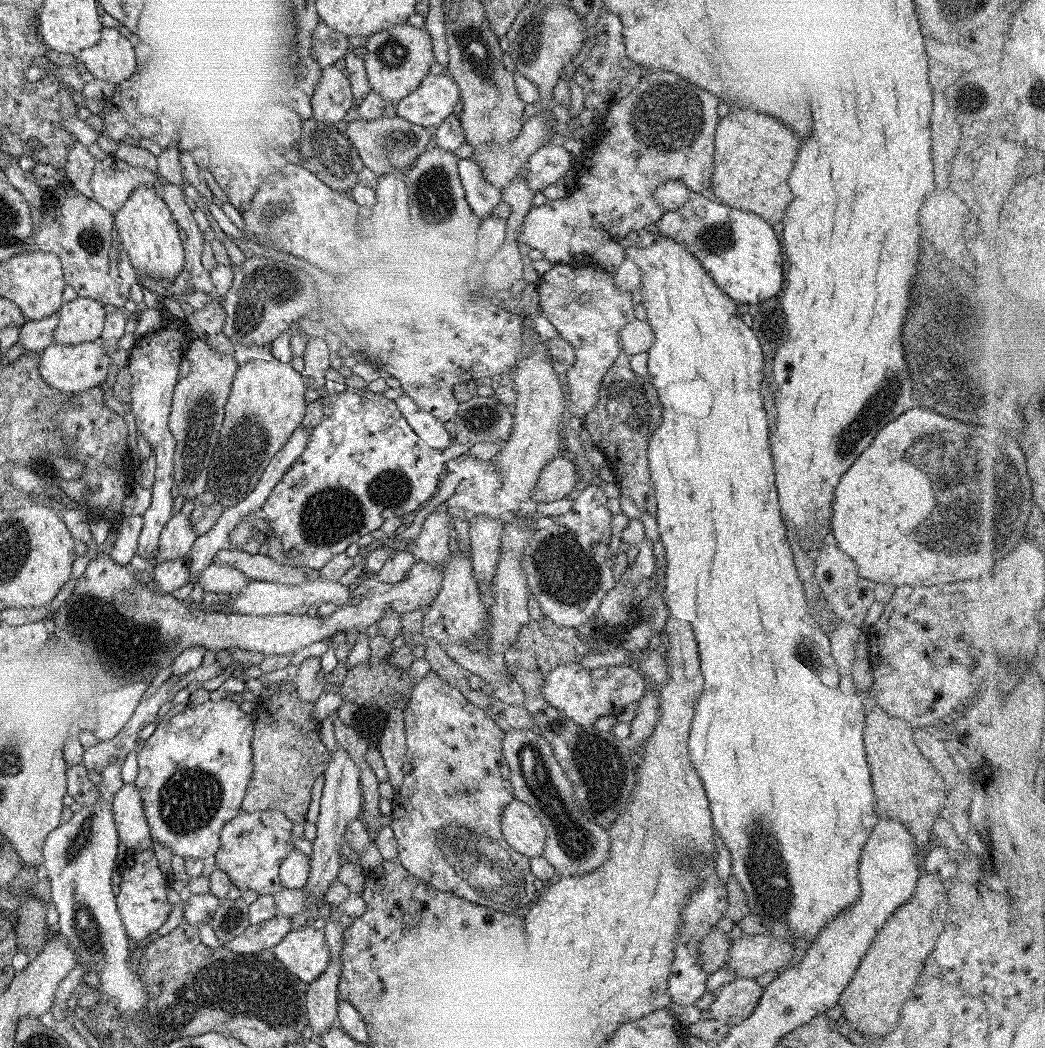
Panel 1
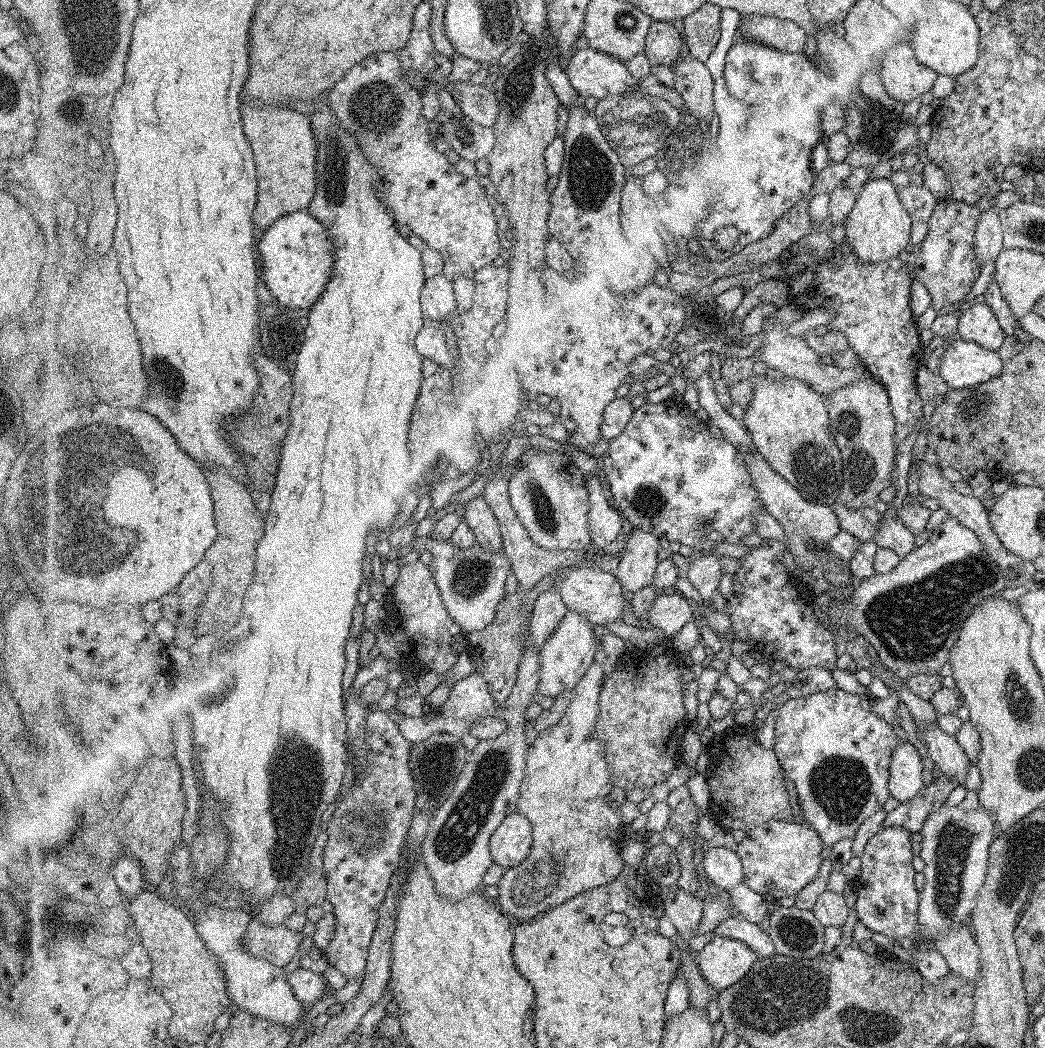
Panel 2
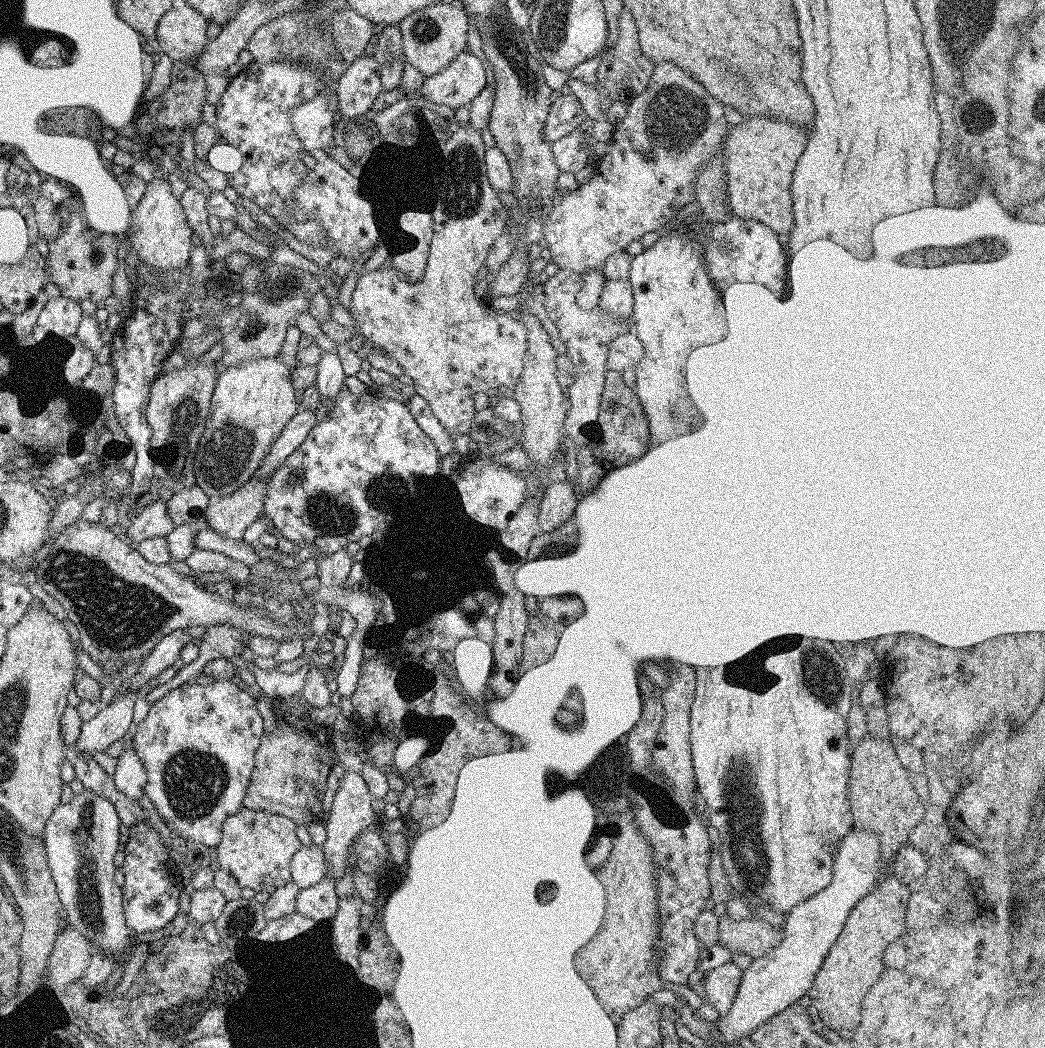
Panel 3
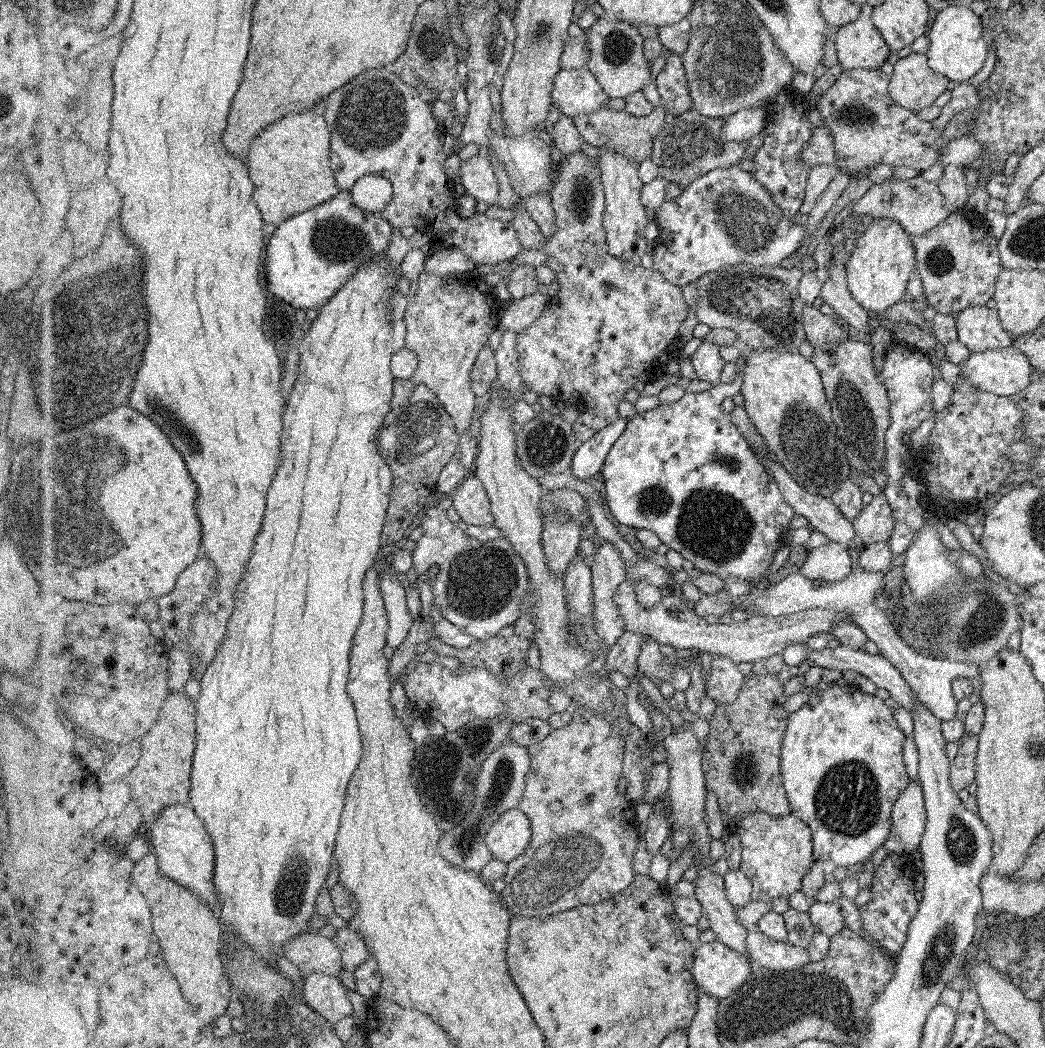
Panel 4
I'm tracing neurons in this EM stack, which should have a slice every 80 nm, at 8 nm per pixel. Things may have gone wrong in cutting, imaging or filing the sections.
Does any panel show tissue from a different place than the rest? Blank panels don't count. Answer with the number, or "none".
none

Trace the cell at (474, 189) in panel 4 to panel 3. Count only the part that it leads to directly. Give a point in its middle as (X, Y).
(571, 153)

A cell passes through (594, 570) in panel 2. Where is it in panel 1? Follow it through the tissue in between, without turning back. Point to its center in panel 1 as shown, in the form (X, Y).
(127, 647)

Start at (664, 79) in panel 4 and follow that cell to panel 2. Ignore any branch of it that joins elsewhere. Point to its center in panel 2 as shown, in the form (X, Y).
(693, 82)

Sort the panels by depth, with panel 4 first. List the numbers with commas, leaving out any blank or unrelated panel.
4, 1, 3, 2

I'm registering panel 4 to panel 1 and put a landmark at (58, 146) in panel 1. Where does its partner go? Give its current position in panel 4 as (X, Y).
(969, 171)

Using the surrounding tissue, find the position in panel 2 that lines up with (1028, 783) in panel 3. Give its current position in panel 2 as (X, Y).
(23, 776)

